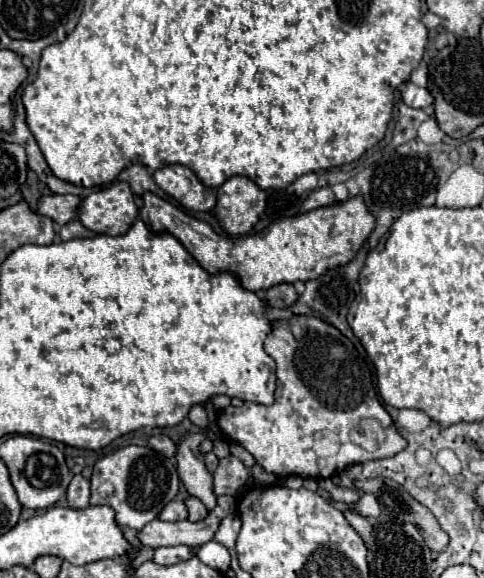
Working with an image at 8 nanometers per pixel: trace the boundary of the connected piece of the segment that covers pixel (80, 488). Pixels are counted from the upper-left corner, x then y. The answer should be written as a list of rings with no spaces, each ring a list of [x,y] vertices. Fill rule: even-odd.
[[[75,475],[71,479],[71,485],[67,489],[67,501],[69,501],[69,507],[73,509],[85,509],[89,507],[89,481],[83,477],[83,475]]]

